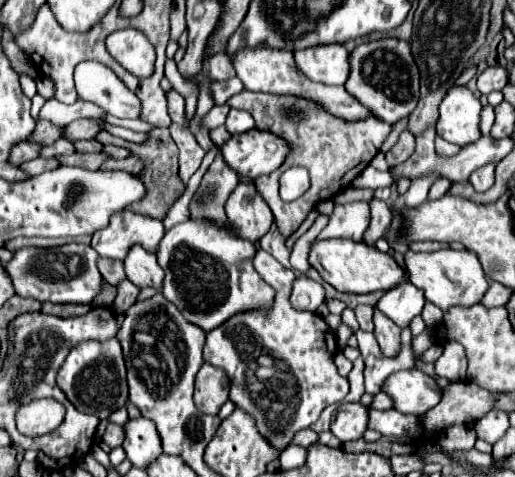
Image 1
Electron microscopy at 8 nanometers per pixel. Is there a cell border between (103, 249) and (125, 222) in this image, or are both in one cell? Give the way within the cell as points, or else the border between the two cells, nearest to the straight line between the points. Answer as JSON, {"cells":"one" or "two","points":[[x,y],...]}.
{"cells":"one","points":[[131,229]]}

